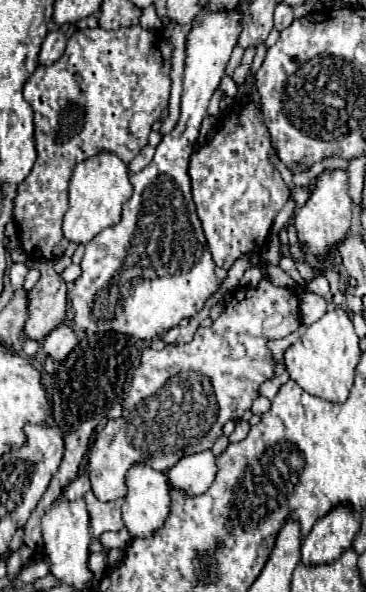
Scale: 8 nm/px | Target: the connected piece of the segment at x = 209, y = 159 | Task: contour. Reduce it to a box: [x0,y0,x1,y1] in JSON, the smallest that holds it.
[188,102,290,270]

